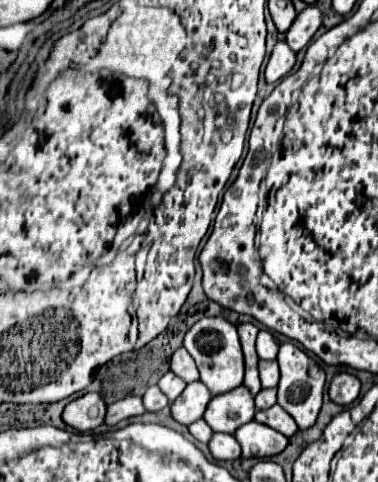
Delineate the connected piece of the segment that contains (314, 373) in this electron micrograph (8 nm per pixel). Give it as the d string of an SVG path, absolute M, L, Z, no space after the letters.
M282 343L280 345L278 363L280 363L278 405L296 421L296 425L300 429L308 429L308 427L314 425L318 411L322 407L322 389L324 389L324 383L326 383L326 373L312 357L308 357L294 343Z

